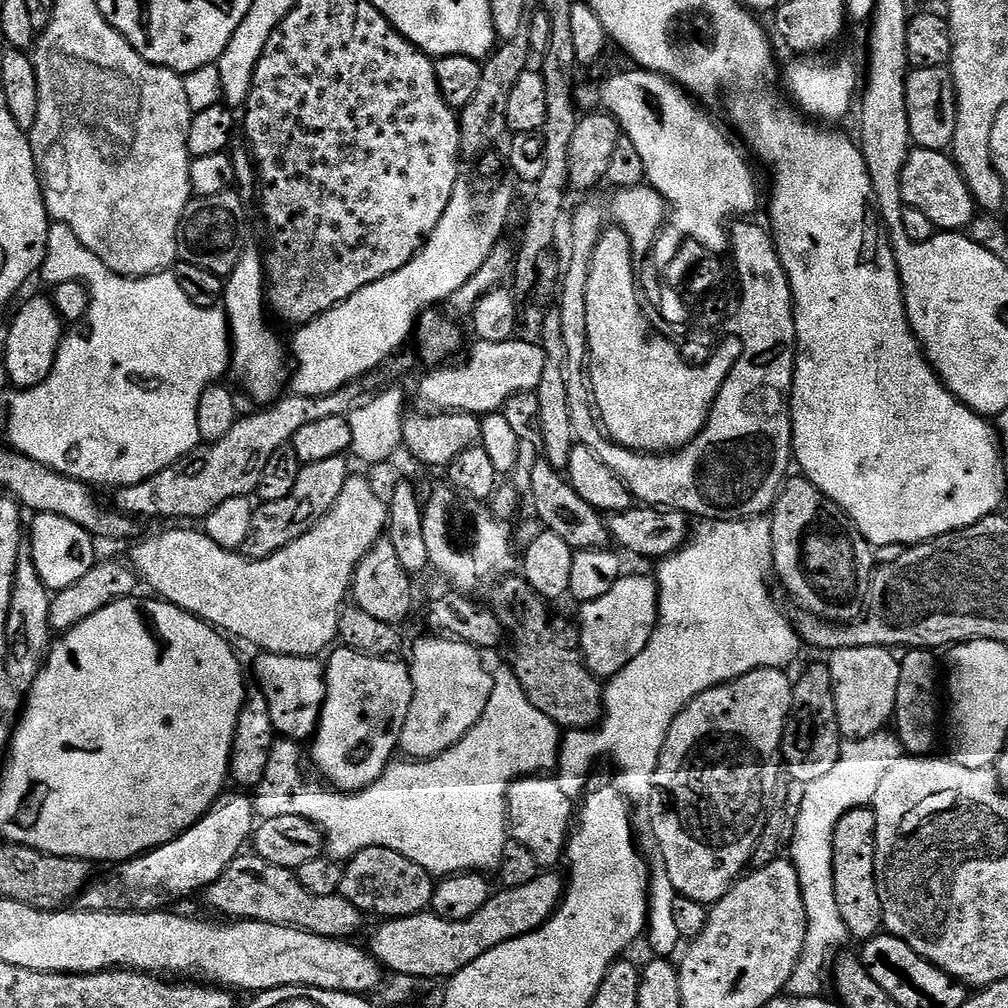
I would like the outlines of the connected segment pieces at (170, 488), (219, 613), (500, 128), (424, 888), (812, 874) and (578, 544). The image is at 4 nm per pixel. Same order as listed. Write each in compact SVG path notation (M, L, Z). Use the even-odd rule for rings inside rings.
M404 355L389 356L374 371L367 372L360 379L352 380L330 394L321 396L284 394L280 399L273 400L271 404L256 410L260 412L252 412L249 416L241 415L234 422L230 434L226 434L226 438L218 438L218 442L213 444L202 442L193 452L166 466L166 470L137 484L115 489L115 507L125 516L133 518L161 516L164 520L172 520L168 522L192 522L188 520L200 522L230 498L251 497L259 493L262 474L266 474L270 457L282 446L291 444L294 434L298 434L302 426L307 426L309 422L322 422L325 418L348 416L369 394L379 393L381 389L395 381L392 380L395 376L406 375L415 364L418 364L415 355L412 355L413 357Z
M349 475L346 486L342 486L342 494L338 494L338 502L334 502L334 506L327 514L319 520L306 534L302 534L302 538L298 538L294 542L290 542L290 546L286 546L282 550L278 550L270 558L265 560L249 560L247 556L239 551L231 548L223 548L218 546L218 542L214 542L202 530L191 532L191 527L188 526L172 526L169 532L160 532L153 540L144 540L132 552L130 563L136 569L139 579L144 580L153 588L155 595L159 599L167 600L169 604L177 604L183 608L185 612L192 613L193 616L199 616L206 623L212 625L213 628L221 633L227 634L229 637L237 636L240 640L245 640L248 644L253 644L254 647L260 648L264 652L277 652L278 654L286 654L287 656L311 656L319 657L320 651L323 648L331 649L337 643L338 637L341 635L340 613L346 607L346 601L350 596L352 587L352 579L356 576L356 569L360 567L360 563L366 558L366 554L372 549L376 543L385 535L386 529L389 526L389 505L386 500L376 493L376 488L364 476Z
M517 34L514 39L501 43L483 61L482 82L478 86L478 94L474 94L472 101L458 112L460 151L465 157L483 157L491 149L488 147L506 132L506 106L510 102L510 90L514 90L514 82L518 82L520 75L529 67L528 56L530 57L530 49L527 35Z
M367 848L357 852L344 864L344 877L339 895L360 905L365 913L377 912L380 918L413 916L431 905L437 881L418 862L410 862L389 848Z
M888 730L876 732L861 740L841 743L840 757L838 762L834 762L834 767L822 774L822 778L807 781L802 810L798 810L796 829L790 834L790 859L796 867L802 890L808 933L800 961L788 979L787 995L817 995L821 991L820 975L824 972L824 963L828 959L831 961L844 943L849 943L848 927L846 922L842 922L842 914L838 914L838 898L834 898L834 830L842 814L852 808L871 805L886 770L898 762L901 754L902 745L898 735Z
M538 458L530 472L530 492L534 508L547 531L558 535L575 551L604 548L611 541L607 521L596 508L577 494L567 479L548 460Z

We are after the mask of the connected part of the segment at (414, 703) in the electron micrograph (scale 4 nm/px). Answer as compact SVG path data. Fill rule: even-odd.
M424 636L412 648L412 660L410 659L410 671L412 673L412 685L414 694L410 702L410 714L406 714L406 726L402 726L399 751L405 757L414 760L428 760L431 756L442 754L450 750L466 735L469 730L482 718L486 710L486 702L490 702L492 693L493 673L484 669L484 660L481 649L465 640L455 638L436 638L431 640Z

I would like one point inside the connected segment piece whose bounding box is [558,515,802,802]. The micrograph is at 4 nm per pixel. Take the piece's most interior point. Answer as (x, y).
(718, 622)

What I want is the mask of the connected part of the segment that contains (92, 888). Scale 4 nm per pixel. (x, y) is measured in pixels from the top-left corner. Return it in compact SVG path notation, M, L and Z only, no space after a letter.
M225 790L220 797L208 807L207 812L186 829L179 832L173 840L167 840L165 844L159 844L149 852L141 852L139 856L131 857L119 865L120 873L109 880L97 879L89 883L78 897L81 909L92 914L110 912L113 910L131 910L133 912L154 912L163 909L171 900L180 900L183 896L192 896L195 892L203 893L211 884L218 882L222 874L234 862L234 858L245 851L244 843L251 841L254 829L258 823L256 805L253 797L247 791Z

